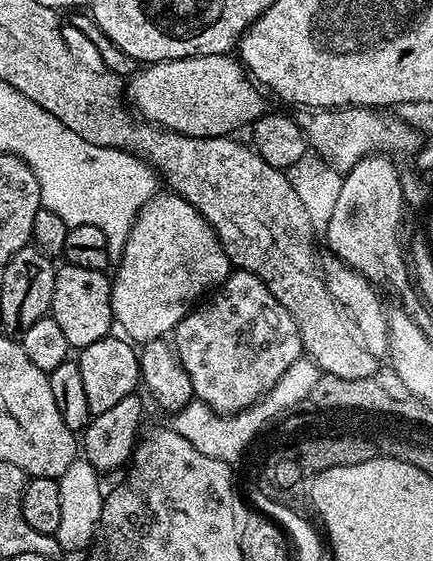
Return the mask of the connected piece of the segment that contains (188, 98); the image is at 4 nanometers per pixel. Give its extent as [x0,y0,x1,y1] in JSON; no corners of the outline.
[128,54,264,138]

